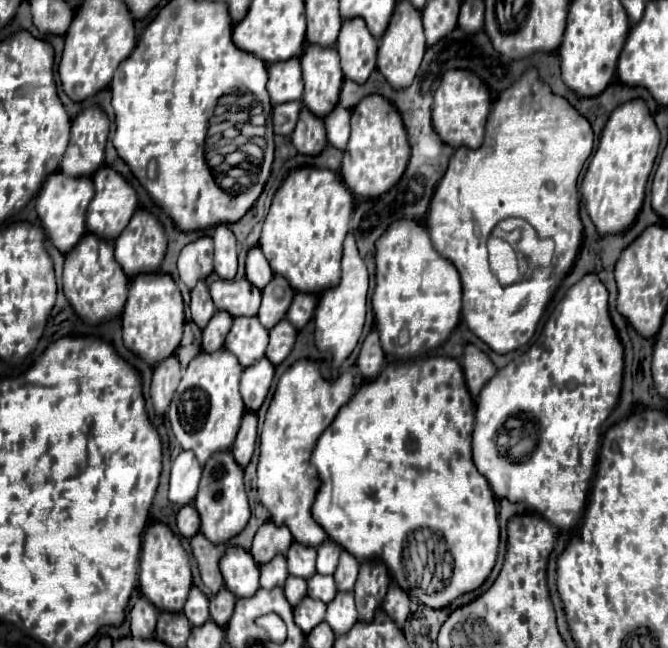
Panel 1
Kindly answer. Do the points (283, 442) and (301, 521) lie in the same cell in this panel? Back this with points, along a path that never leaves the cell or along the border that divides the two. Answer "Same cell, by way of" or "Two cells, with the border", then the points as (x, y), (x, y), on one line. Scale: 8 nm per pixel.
Same cell, by way of (304, 495), (302, 507)

